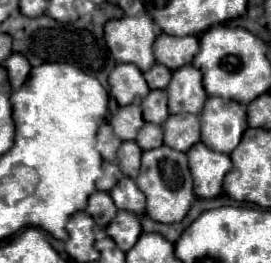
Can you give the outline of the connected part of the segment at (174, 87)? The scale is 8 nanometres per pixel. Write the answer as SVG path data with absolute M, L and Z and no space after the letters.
M192 64L174 70L166 94L170 114L200 114L206 102L206 92L202 88L202 72Z

